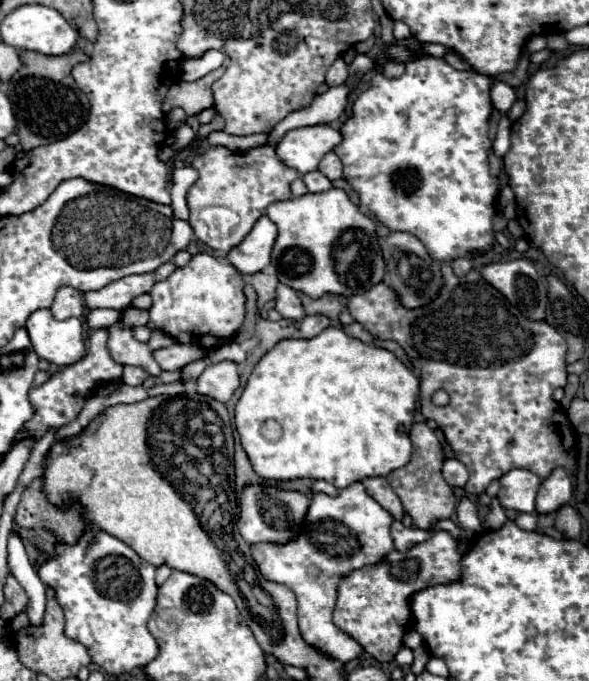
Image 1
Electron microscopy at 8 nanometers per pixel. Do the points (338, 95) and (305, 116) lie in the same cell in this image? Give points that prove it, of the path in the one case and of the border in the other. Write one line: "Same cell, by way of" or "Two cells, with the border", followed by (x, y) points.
Same cell, by way of (324, 109)

